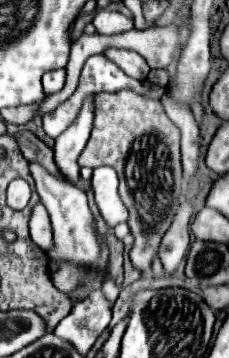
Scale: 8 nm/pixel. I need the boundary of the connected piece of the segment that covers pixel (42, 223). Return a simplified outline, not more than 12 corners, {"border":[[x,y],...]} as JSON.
{"border":[[38,202],[30,212],[30,238],[42,250],[52,246],[46,208]]}

